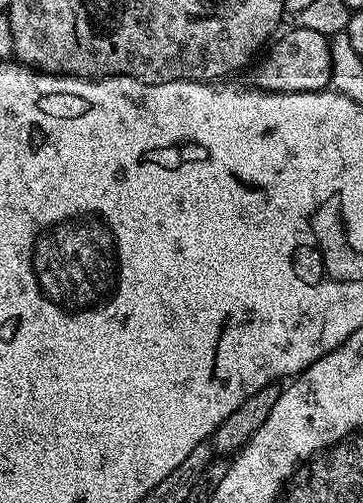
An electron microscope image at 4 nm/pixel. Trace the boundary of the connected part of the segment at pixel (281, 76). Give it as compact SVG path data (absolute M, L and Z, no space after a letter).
M291 28L286 32L288 34L280 33L270 49L254 63L256 66L250 85L273 94L300 94L328 89L331 84L331 44L328 35L309 32L309 28Z

